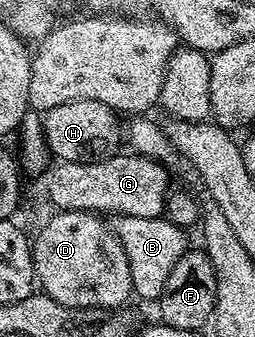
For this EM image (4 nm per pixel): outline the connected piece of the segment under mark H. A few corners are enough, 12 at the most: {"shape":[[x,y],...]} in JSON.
{"shape":[[98,100],[43,111],[51,157],[100,162],[122,150],[117,111]]}

